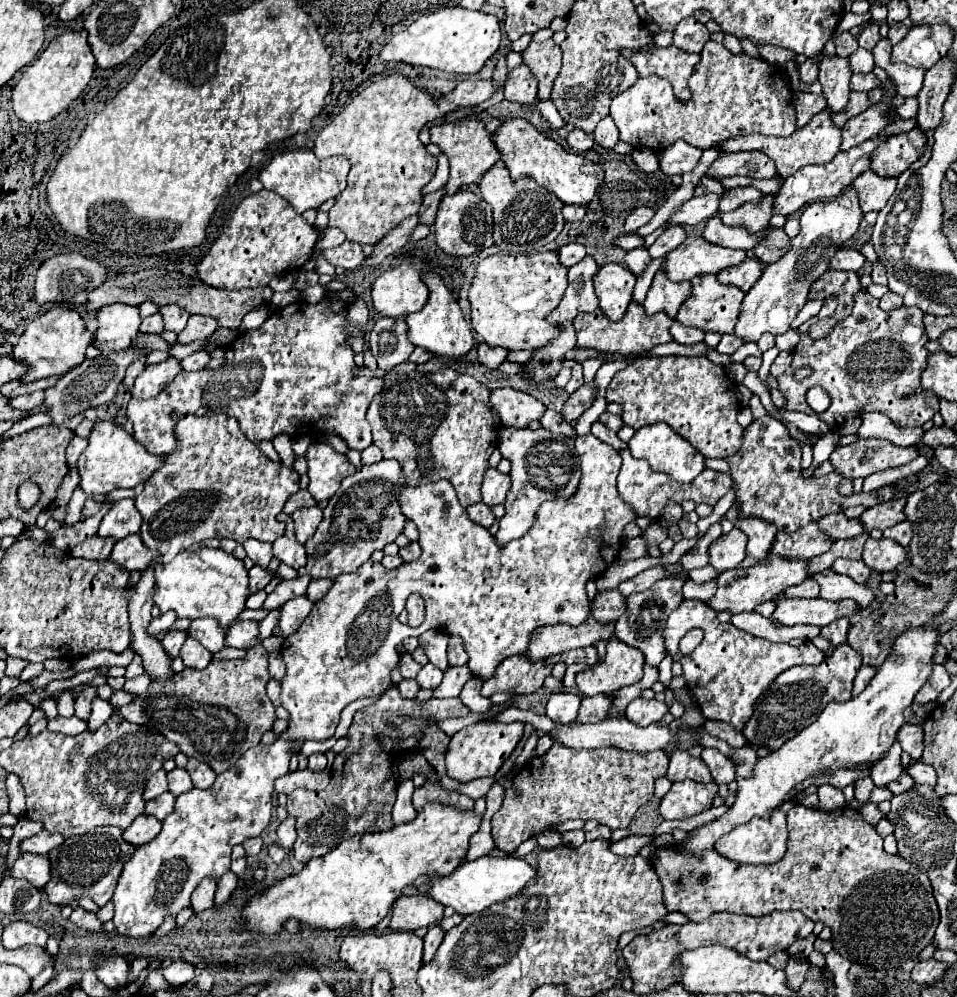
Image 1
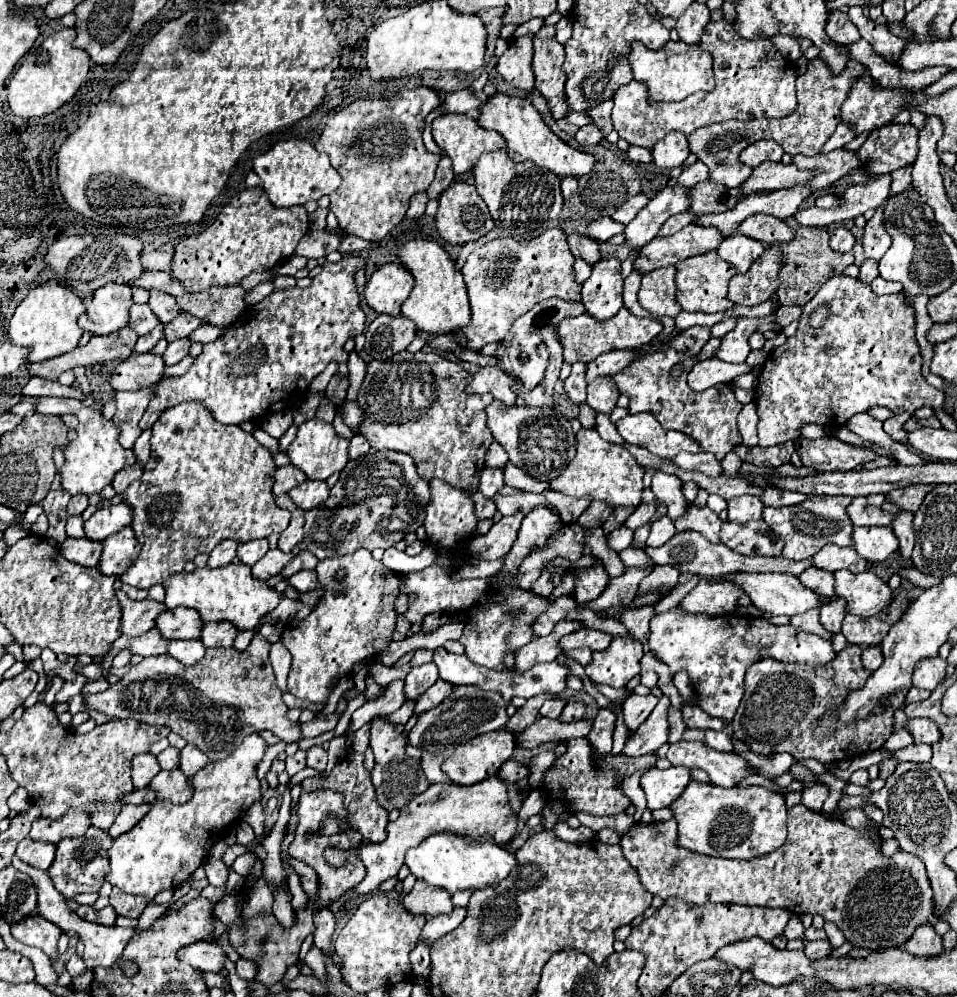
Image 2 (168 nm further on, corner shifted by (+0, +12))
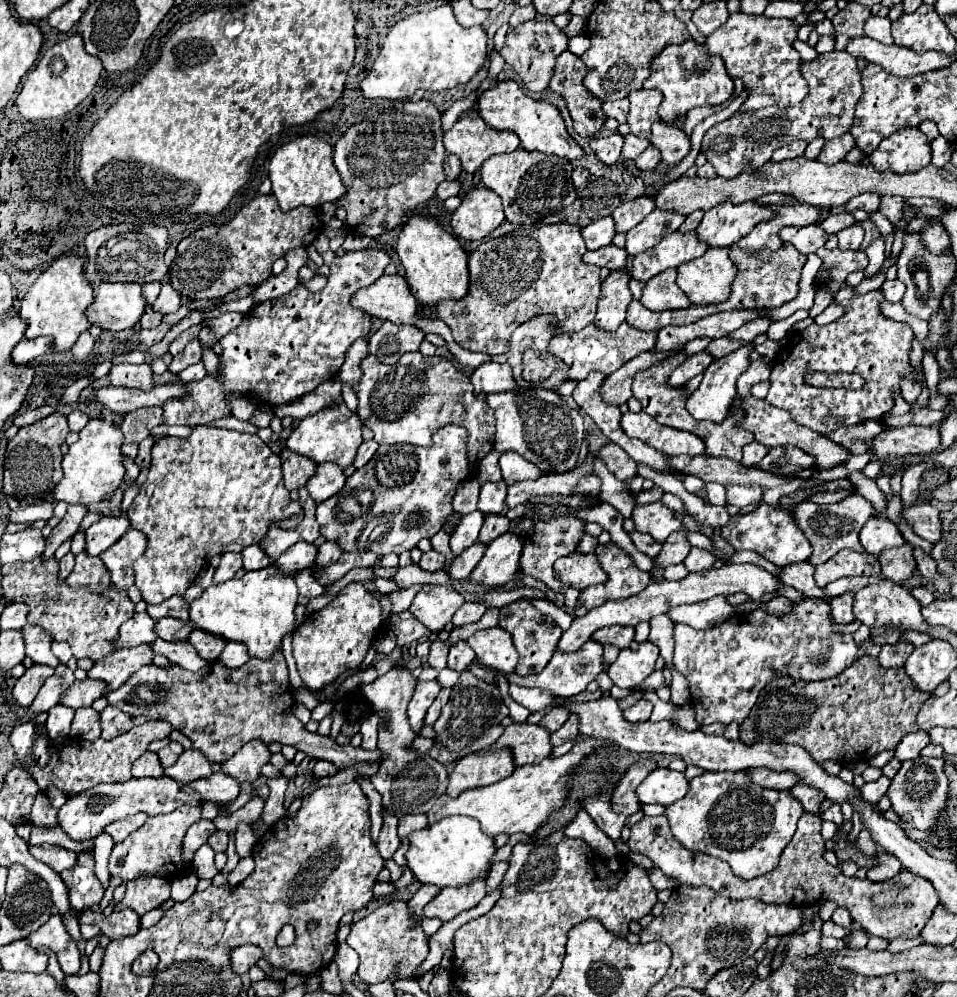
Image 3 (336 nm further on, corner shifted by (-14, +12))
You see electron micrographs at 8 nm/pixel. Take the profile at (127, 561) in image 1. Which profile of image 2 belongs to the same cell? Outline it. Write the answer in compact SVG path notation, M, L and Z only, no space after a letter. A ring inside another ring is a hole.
M131 527L121 529L119 533L113 533L113 537L107 537L101 541L103 551L97 569L105 575L115 575L119 577L131 563L131 559L137 557L141 551L139 541L135 539L135 533Z

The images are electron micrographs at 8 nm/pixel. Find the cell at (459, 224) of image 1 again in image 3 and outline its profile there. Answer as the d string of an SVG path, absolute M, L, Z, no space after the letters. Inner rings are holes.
M487 187L471 189L451 217L455 237L475 241L487 237L505 221L503 207L495 191Z

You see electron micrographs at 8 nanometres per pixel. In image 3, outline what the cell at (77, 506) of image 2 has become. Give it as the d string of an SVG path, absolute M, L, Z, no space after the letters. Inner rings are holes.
M69 505L65 517L59 521L59 525L57 525L57 527L51 531L51 535L47 537L43 557L51 557L51 555L55 553L55 549L57 549L65 539L73 537L75 531L79 529L83 517L85 517L87 513L89 513L89 509L83 507L83 505Z

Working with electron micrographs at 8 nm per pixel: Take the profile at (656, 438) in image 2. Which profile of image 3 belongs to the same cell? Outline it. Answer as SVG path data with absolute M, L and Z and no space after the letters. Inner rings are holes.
M643 411L625 413L621 419L621 427L629 437L637 437L655 449L663 449L663 453L691 455L691 457L705 453L703 439L699 439L687 431L665 427Z

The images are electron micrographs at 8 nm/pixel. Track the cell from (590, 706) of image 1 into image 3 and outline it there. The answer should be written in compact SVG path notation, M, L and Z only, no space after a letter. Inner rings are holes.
M571 715L571 717L565 721L565 725L551 735L551 745L553 745L553 747L559 747L559 745L563 745L565 741L575 739L577 735L579 735L579 717L577 717L577 715Z

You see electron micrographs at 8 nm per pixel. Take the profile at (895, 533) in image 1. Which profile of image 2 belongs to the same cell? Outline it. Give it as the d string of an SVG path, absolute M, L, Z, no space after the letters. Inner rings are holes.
M901 511L901 513L895 517L893 525L891 525L893 533L895 533L897 539L899 539L901 559L909 559L909 557L911 557L911 551L913 551L913 545L915 545L915 533L913 533L911 521L913 521L913 513Z

